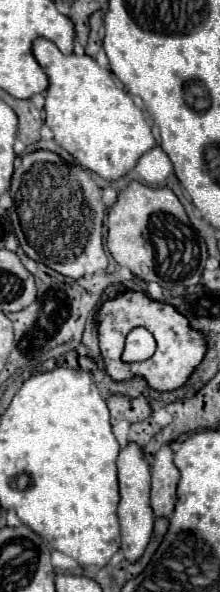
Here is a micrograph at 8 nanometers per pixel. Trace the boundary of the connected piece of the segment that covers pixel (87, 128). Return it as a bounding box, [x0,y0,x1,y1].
[32,39,156,181]

